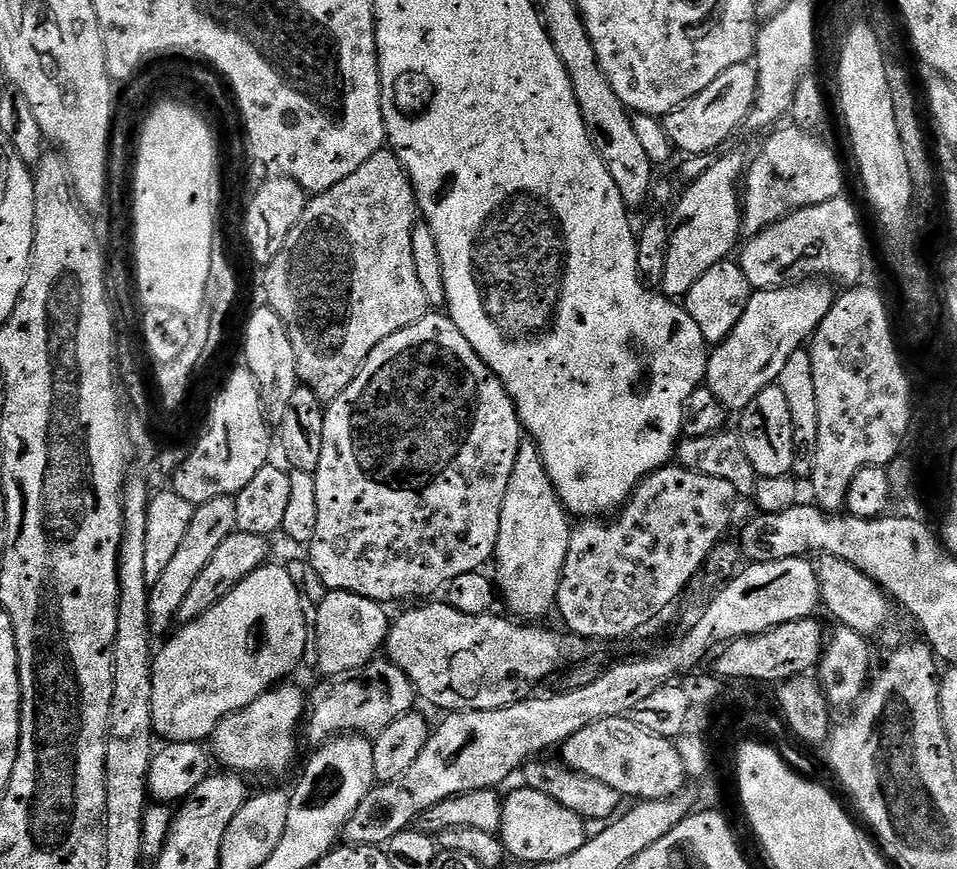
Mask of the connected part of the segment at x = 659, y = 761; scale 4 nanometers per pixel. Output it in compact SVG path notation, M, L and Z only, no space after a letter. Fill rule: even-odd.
M628 716L602 718L586 726L586 730L578 730L574 738L563 744L563 752L562 760L568 767L584 776L598 778L598 782L606 782L624 798L661 800L685 791L686 775L675 743L669 737L647 732Z

